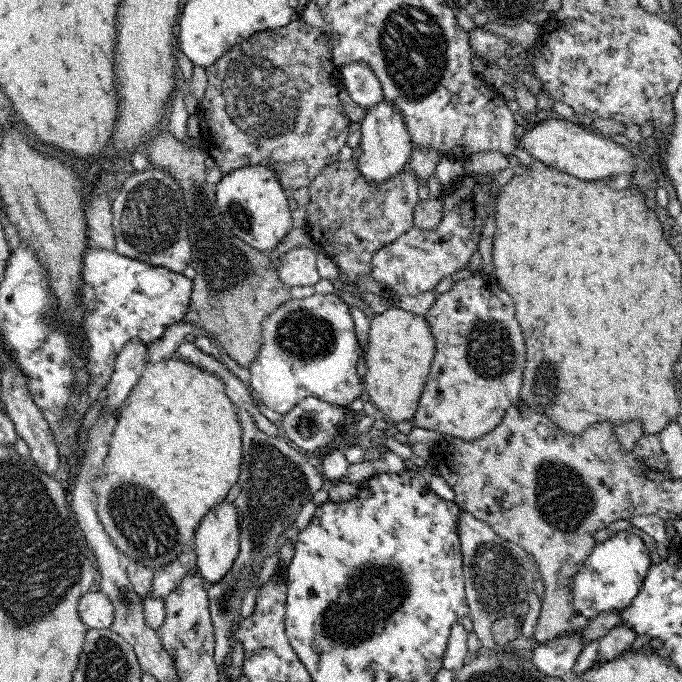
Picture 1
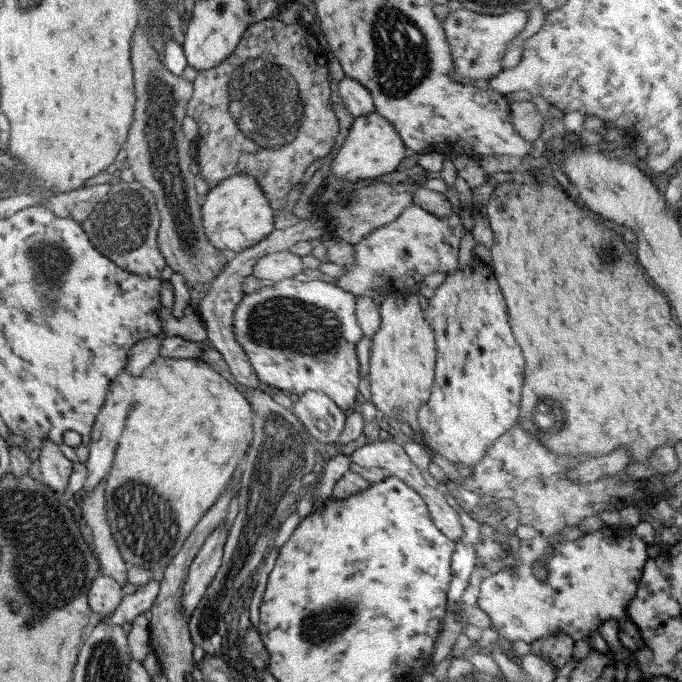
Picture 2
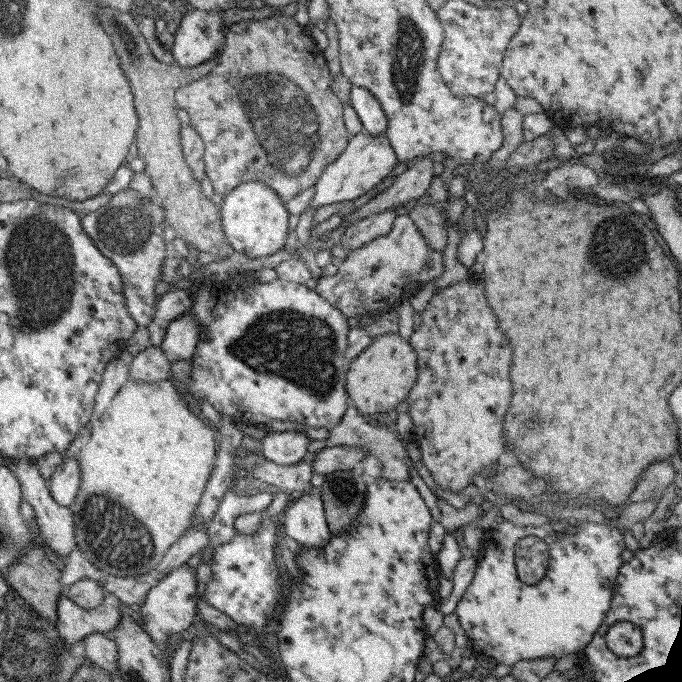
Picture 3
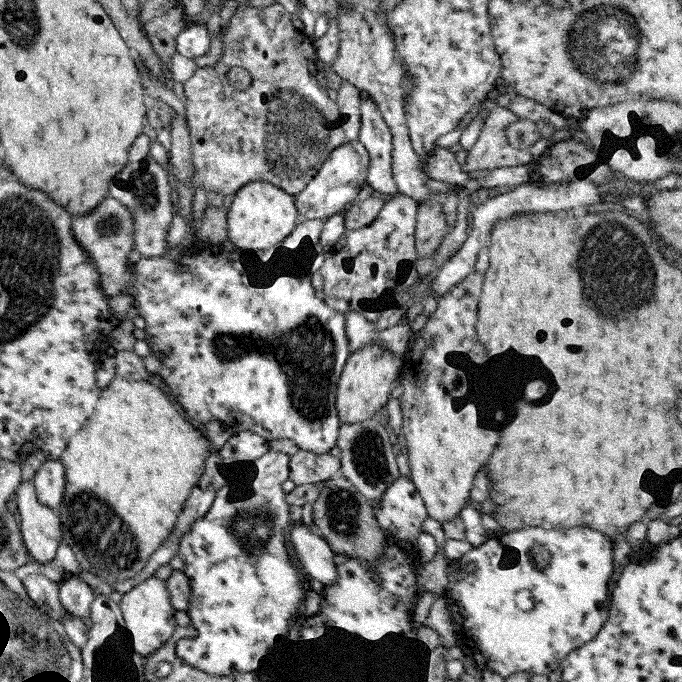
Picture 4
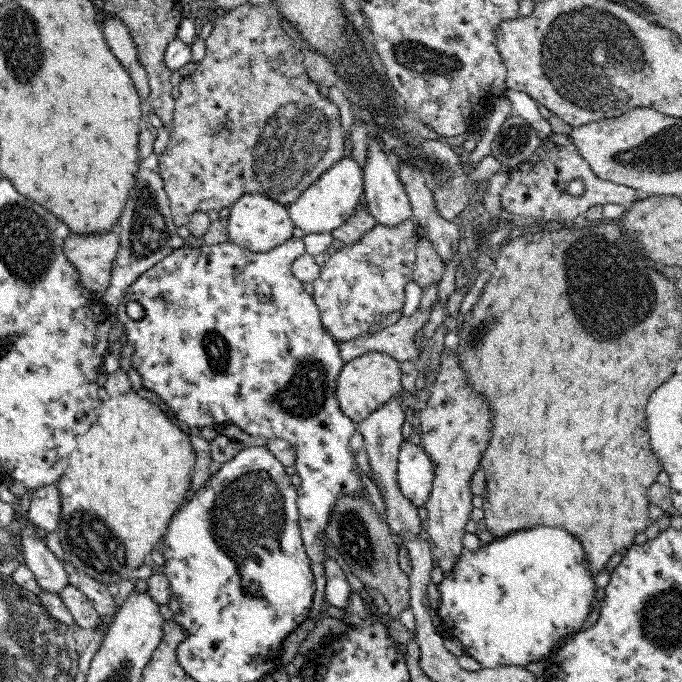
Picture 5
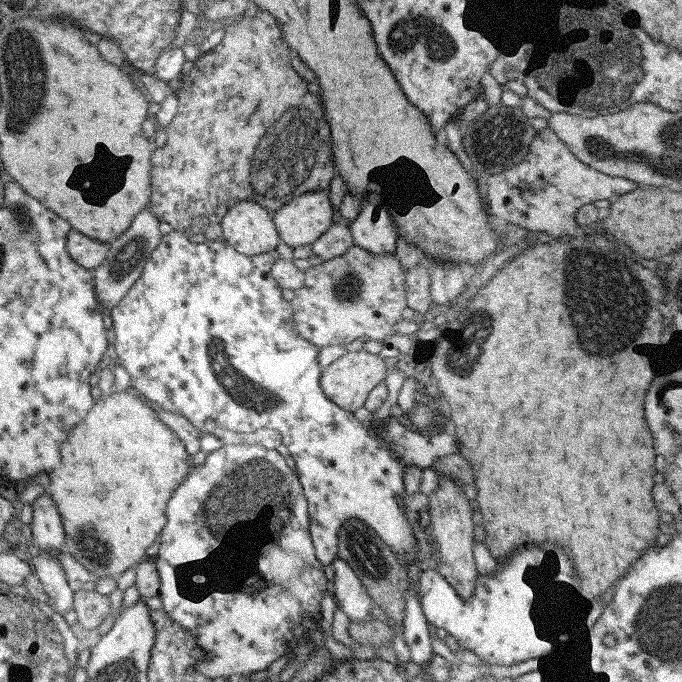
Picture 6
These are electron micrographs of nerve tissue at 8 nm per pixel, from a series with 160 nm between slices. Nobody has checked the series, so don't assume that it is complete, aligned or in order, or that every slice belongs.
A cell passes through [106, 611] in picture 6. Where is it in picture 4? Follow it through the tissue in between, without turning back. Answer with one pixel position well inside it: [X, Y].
[77, 597]

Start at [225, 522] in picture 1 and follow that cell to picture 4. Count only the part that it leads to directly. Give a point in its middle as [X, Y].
[150, 614]

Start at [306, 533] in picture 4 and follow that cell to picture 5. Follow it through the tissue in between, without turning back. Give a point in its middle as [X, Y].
[339, 591]

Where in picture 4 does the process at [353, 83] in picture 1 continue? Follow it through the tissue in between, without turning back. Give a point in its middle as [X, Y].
[374, 135]

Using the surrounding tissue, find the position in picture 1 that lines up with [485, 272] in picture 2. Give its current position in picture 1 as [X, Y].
[475, 275]

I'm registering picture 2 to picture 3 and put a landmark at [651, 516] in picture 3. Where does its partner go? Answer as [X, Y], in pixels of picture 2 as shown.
[663, 517]

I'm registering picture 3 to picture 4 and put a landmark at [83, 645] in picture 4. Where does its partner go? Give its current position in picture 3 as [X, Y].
[85, 644]

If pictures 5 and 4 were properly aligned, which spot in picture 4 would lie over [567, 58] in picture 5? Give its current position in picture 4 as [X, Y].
[573, 44]

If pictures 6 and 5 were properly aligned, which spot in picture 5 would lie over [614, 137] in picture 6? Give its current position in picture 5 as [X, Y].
[617, 143]

